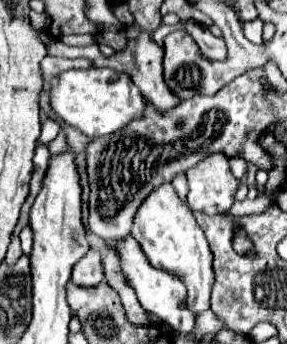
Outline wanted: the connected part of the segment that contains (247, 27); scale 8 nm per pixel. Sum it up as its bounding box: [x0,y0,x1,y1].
[243,18,263,44]

